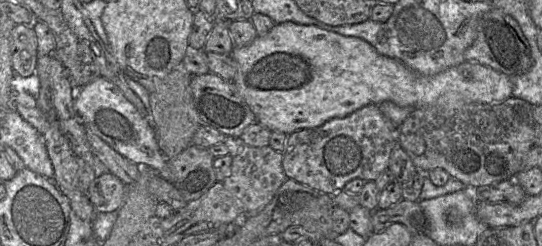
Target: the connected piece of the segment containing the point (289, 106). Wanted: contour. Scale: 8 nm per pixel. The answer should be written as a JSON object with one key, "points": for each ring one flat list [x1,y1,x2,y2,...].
{"points":[[291,21,275,23,267,34,257,36,251,44,233,47,229,56,236,63,236,74,232,82,254,113,256,122,270,131,287,135,297,130,321,126,330,119,342,118,362,107,379,105,384,101,417,109,434,104,447,92,456,92,467,101,500,103,512,97,513,90,513,83,508,75,479,63,464,61,436,75,423,76,399,60,379,54,370,43,361,38,343,36,315,25]]}

